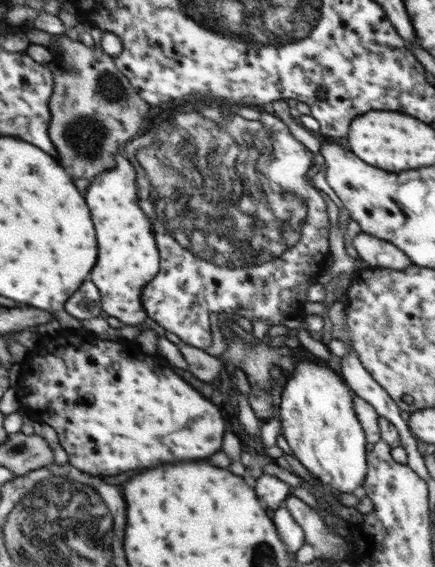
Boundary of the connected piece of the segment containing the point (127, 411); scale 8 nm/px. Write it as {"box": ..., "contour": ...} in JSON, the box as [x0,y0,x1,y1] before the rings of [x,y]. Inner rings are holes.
{"box":[16,338,226,476],"contour":[[[77,338],[73,347],[64,348],[64,354],[56,354],[55,352],[44,352],[41,354],[28,354],[28,356],[20,362],[19,374],[22,374],[22,380],[16,387],[18,394],[18,403],[20,404],[20,412],[35,422],[44,423],[52,427],[58,435],[60,446],[68,455],[68,464],[77,470],[88,474],[104,476],[116,476],[134,468],[144,468],[144,466],[156,466],[160,462],[180,462],[180,460],[196,460],[196,458],[206,458],[212,456],[214,452],[218,452],[222,448],[222,438],[224,438],[224,430],[226,424],[222,420],[220,410],[208,402],[200,392],[196,392],[188,382],[184,382],[178,374],[174,374],[168,368],[158,368],[154,362],[142,362],[138,360],[132,352],[122,350],[120,342],[114,338]]]}

